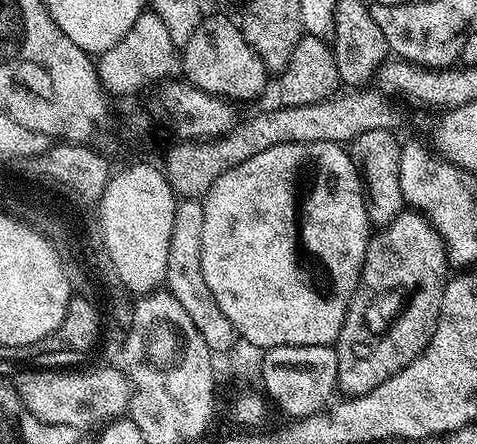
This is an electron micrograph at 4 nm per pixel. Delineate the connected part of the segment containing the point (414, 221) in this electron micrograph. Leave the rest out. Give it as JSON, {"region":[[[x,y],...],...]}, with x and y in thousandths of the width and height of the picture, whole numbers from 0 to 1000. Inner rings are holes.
{"region":[[[857,473],[843,475],[841,484],[828,489],[818,505],[805,507],[792,523],[799,525],[792,532],[788,525],[769,554],[757,624],[702,768],[706,869],[732,896],[769,887],[786,878],[786,869],[803,869],[811,851],[843,838],[870,804],[891,791],[904,752],[912,752],[929,653],[937,637],[933,610],[943,610],[945,604],[922,527],[881,482]]]}

